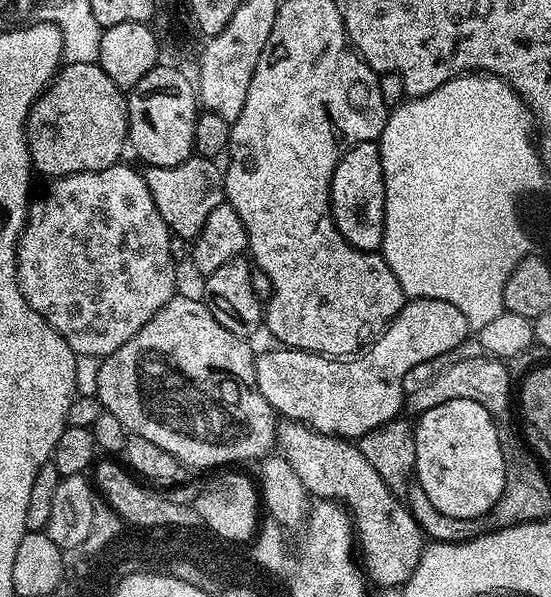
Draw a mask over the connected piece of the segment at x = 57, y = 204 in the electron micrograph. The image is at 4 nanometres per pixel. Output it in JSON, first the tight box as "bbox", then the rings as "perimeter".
{"bbox":[16,164,178,358],"perimeter":[[[126,164],[53,179],[49,183],[52,185],[29,203],[28,217],[16,243],[16,273],[22,298],[66,338],[77,356],[103,358],[118,350],[178,292],[176,264],[172,261],[174,237],[162,214],[158,214],[158,206],[154,206],[143,175]]]}

